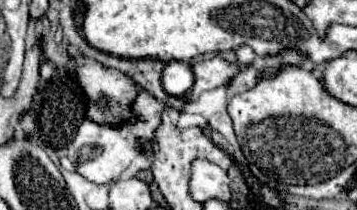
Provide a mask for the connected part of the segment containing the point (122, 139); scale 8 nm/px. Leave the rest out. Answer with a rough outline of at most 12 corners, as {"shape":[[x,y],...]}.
{"shape":[[134,101],[134,123],[84,121],[68,159],[84,179],[112,185],[152,139],[162,101]]}

